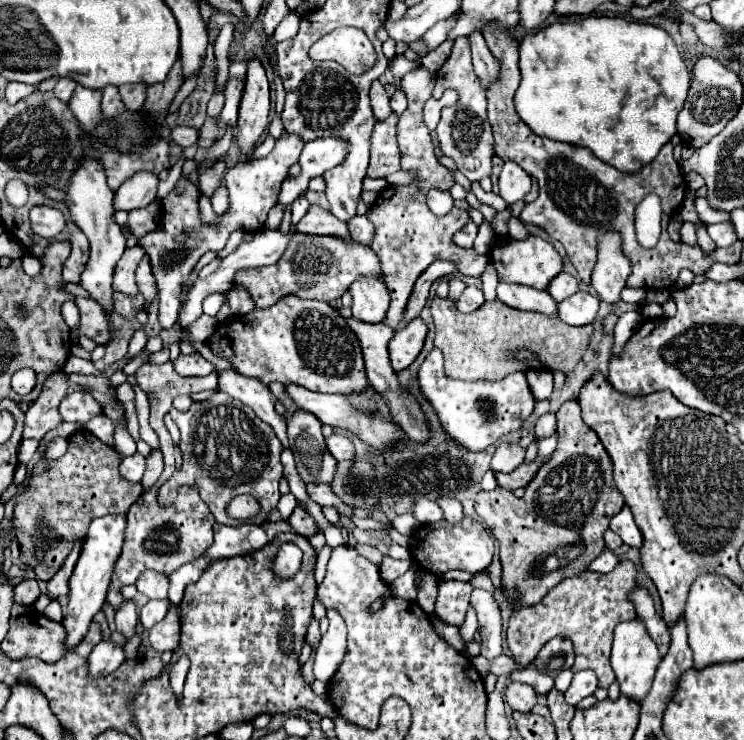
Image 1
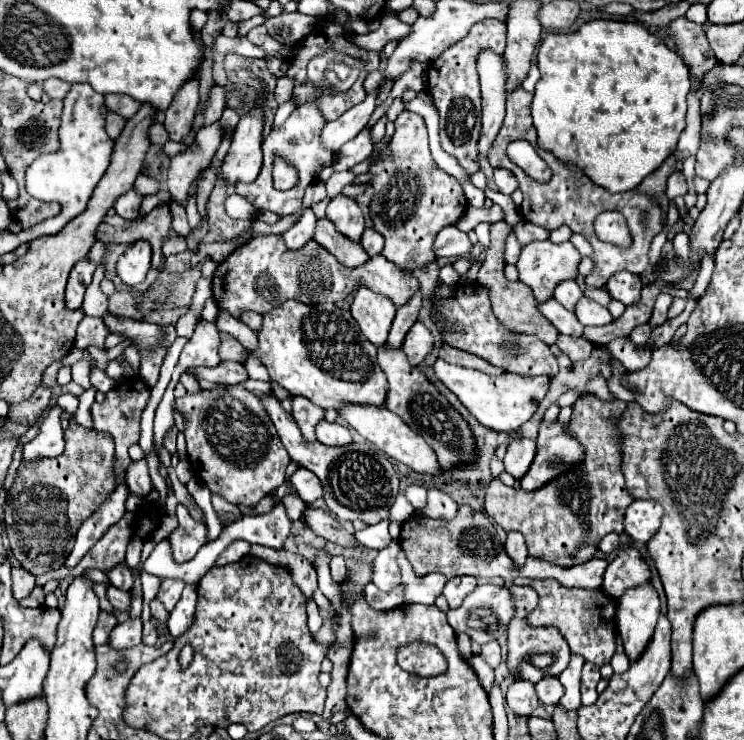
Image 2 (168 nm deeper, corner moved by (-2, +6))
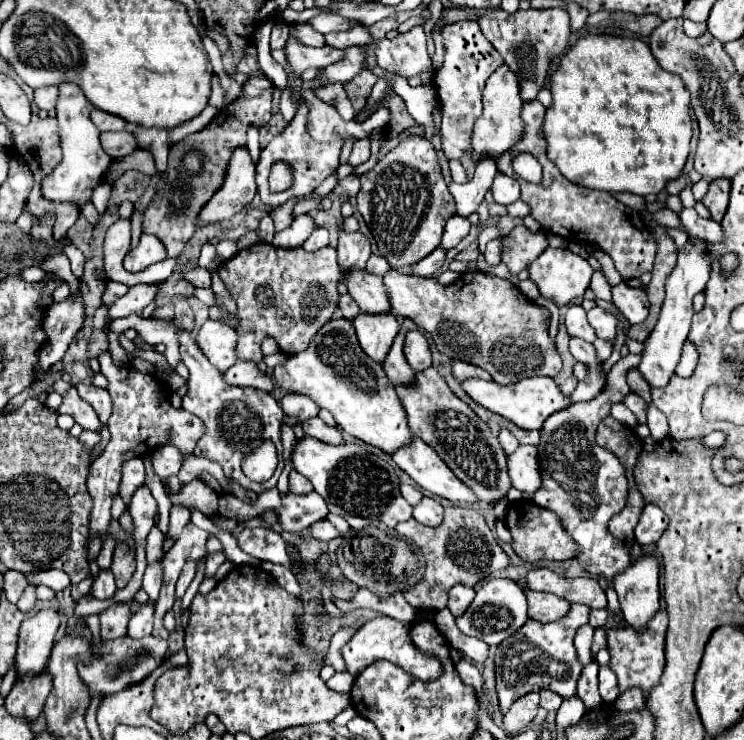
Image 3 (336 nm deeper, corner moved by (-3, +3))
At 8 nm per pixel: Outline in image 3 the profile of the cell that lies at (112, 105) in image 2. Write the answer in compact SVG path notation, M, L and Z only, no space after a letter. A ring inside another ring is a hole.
M93 109L91 119L101 131L123 131L125 125L127 125L127 121L123 117L107 113L107 111L101 111L101 109Z

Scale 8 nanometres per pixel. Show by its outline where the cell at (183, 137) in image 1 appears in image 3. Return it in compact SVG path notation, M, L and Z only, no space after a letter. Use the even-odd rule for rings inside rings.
M107 131L101 133L101 145L113 159L121 159L139 149L137 139L129 131Z

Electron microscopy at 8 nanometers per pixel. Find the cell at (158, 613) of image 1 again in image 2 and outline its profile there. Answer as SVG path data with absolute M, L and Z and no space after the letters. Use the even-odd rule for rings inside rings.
M168 578L162 582L160 586L160 592L158 592L158 600L166 606L168 612L172 612L172 608L176 606L180 594L182 594L182 588L184 588L184 582L182 580L174 580L174 578Z

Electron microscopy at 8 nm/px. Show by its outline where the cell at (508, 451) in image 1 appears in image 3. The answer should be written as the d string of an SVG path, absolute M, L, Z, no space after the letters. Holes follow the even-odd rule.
M519 445L517 451L507 457L507 471L513 487L521 493L533 493L535 489L539 489L537 447Z

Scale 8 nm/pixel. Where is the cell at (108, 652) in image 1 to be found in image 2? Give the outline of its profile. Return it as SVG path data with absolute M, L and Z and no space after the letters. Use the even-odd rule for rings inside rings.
M128 618L122 624L118 624L110 634L110 646L112 648L132 648L142 642L142 618Z

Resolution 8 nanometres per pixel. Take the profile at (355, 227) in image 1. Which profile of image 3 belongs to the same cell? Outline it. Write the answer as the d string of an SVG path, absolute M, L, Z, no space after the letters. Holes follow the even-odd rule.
M371 255L369 257L369 261L367 261L367 267L365 267L369 273L375 273L375 275L381 275L381 273L387 273L391 267L389 267L389 263L387 263L387 259L385 257L381 257L381 255Z

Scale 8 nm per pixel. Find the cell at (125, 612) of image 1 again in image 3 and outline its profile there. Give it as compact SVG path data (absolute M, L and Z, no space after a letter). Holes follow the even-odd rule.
M101 571L99 577L93 581L93 587L91 587L91 595L95 599L113 599L117 587L115 587L115 579L113 579L113 573L111 571Z

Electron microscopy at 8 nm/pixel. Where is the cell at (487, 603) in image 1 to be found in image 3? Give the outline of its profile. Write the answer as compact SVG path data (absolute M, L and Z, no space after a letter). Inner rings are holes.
M493 579L477 591L473 603L455 621L457 621L457 627L461 629L461 633L465 633L469 637L477 637L477 639L485 641L487 645L499 645L503 639L513 635L527 621L525 593L511 579Z

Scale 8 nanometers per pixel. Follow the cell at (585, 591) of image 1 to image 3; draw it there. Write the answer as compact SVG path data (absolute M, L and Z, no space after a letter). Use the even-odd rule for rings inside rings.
M523 587L523 591L529 601L531 619L537 619L541 623L551 623L569 611L569 601L563 597L557 597L553 593L539 593L539 591L527 589L527 587Z

